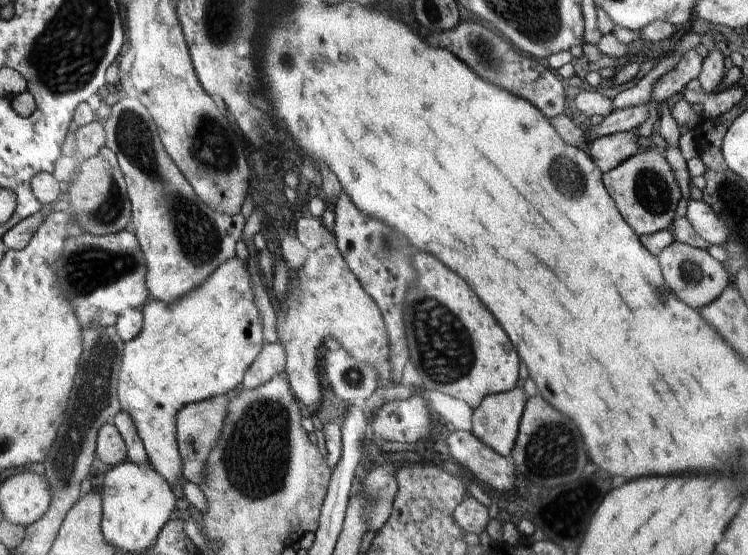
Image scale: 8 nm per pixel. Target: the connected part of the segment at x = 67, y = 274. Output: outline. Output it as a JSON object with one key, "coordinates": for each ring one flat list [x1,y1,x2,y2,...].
{"coordinates":[[124,228,120,232,104,236,90,233,83,233,78,237,68,236,64,241,64,248,56,260,57,283,74,307,80,326,84,328,90,325,103,327,114,325,124,342,131,341,143,329,143,312,136,308,140,308,150,296,145,283,146,273,147,262,132,228]]}

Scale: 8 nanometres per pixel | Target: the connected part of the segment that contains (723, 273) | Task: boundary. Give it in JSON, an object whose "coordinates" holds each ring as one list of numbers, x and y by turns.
{"coordinates":[[680,241,670,243,657,256,666,286,683,303,695,308,697,311,708,303,714,302,722,291,732,282,732,276,727,268,714,259,707,250,702,250]]}

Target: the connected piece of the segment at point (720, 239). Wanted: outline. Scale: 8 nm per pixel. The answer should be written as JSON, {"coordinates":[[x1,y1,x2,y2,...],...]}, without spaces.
{"coordinates":[[688,201,687,214,685,216,694,227,694,230,711,244,725,246,729,239,729,230,723,218,720,218,713,208,706,202]]}

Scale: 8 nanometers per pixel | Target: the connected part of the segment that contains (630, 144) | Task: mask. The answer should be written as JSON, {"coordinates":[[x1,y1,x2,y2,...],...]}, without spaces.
{"coordinates":[[624,131,621,133,614,133,611,135,604,135,593,139,593,141,587,142,585,146,588,154,592,157,592,160,596,163,596,166,603,172,608,172,613,168,616,168,620,163,623,163,626,159,634,156,639,150,638,136,634,131]]}

